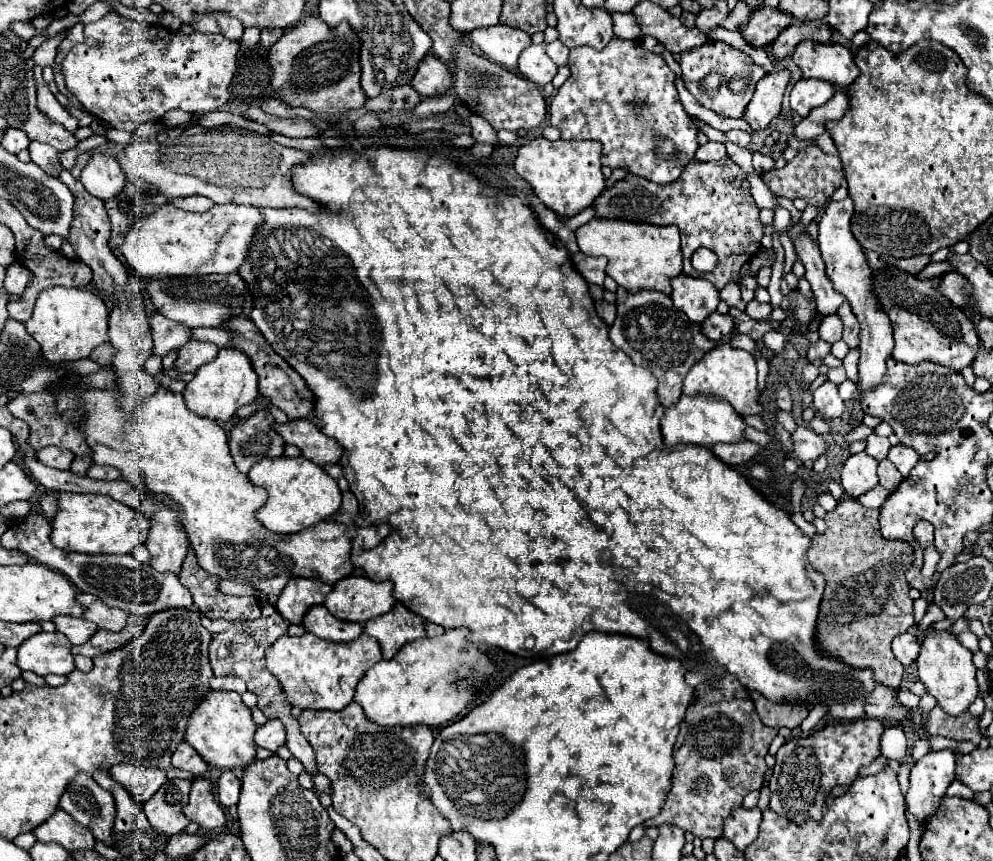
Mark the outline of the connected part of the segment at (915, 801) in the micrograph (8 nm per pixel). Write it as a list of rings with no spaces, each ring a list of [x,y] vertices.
[[[939,750],[939,752],[925,754],[919,762],[913,764],[911,774],[909,774],[909,790],[905,796],[907,812],[913,814],[919,824],[925,826],[935,816],[935,812],[941,804],[941,798],[945,796],[945,790],[949,788],[949,784],[953,780],[955,780],[955,754],[953,754],[953,750]]]

